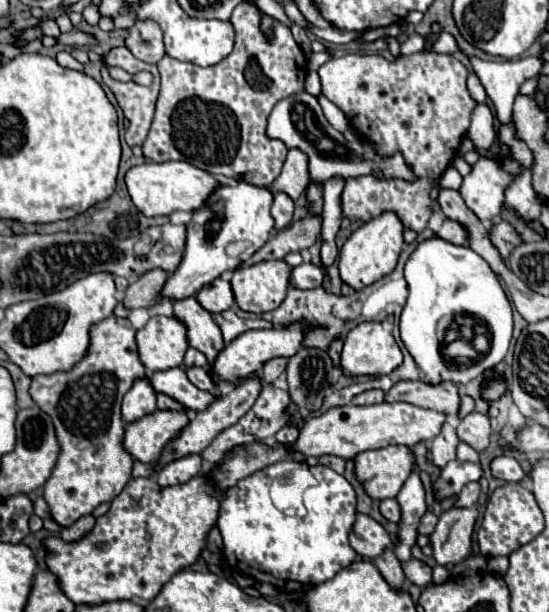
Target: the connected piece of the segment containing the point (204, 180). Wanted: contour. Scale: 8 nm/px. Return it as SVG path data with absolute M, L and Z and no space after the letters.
M166 161L166 163L142 163L126 171L124 175L128 195L134 203L134 207L146 215L170 215L172 211L194 211L204 203L204 199L212 193L212 187L216 187L216 179L208 175L206 171L200 171L198 167L184 163L184 161Z

